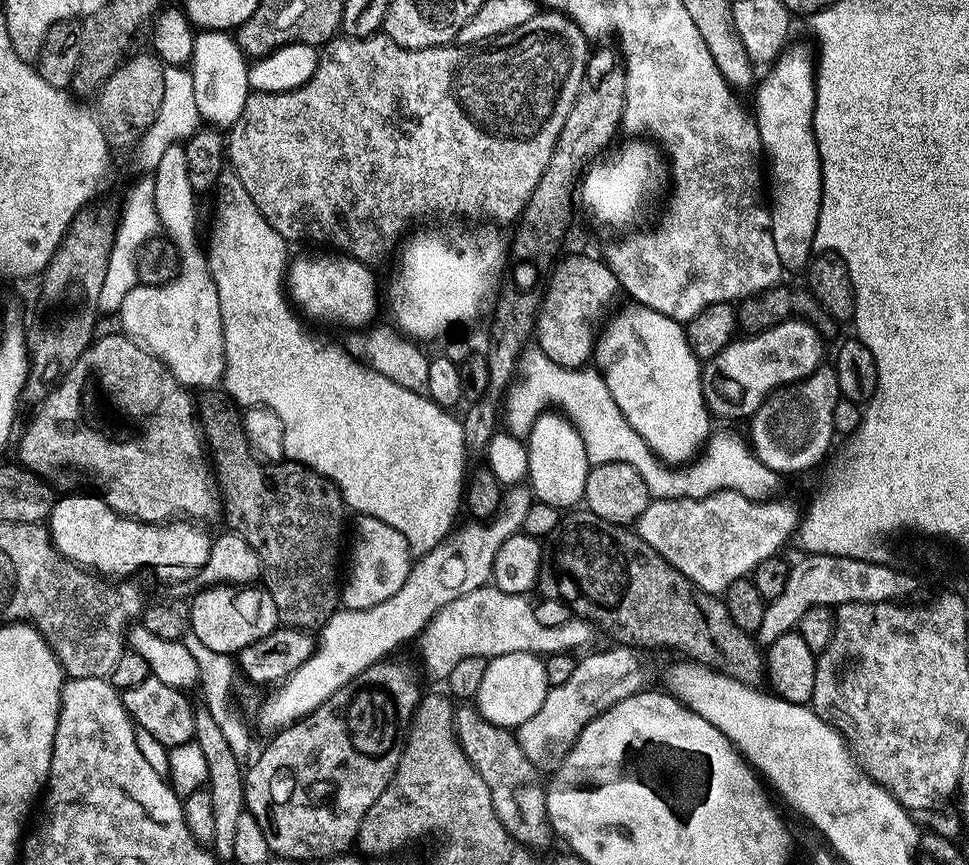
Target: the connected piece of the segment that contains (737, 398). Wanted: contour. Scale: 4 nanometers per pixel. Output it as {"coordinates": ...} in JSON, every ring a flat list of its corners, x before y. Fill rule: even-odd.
{"coordinates":[[793,318,760,332,750,340,737,339,716,358,715,365,705,369,705,381,709,383,706,388,709,411,715,417,751,418,781,388,808,380,823,367,826,342,811,321]]}

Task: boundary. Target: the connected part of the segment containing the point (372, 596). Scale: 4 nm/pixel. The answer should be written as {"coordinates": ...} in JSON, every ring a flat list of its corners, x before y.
{"coordinates":[[363,517,359,521,360,529,356,532,356,549,352,552,352,581,342,588,342,604,350,611,368,611,379,603,393,598,406,585,413,567,412,547,394,530,394,526,386,526,386,522]]}

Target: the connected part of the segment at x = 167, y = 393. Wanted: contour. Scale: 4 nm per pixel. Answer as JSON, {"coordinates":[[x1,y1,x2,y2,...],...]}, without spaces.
{"coordinates":[[117,334,113,336,101,336,93,343,92,347,78,358,78,366,70,370,70,374,49,393,48,399,39,405,40,413,32,420,32,425,24,432,24,437,20,440,20,460,19,463,28,471,44,477,53,485,76,484,79,480,84,480,87,476,96,476,95,491,107,502,119,516,126,516,130,520,138,520,142,524,167,525,169,522,179,521,187,518,193,522,205,522,212,520,222,512,222,496,214,483,214,468,210,463,210,453,206,447,204,430,198,419,198,404,193,393,174,378,174,374,164,363,157,358,153,352,147,352,141,344,136,343,127,334]]}

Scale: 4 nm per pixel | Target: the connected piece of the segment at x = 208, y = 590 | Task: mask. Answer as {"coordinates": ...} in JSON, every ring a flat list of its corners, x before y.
{"coordinates":[[208,586,190,604,190,632,216,654,239,657,242,650,262,642,281,627,274,598,260,586]]}

